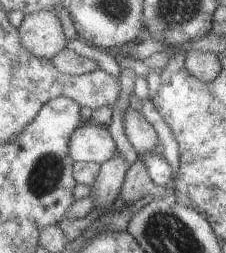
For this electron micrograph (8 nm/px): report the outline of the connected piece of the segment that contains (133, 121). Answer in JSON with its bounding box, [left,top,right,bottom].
[124,106,161,156]

